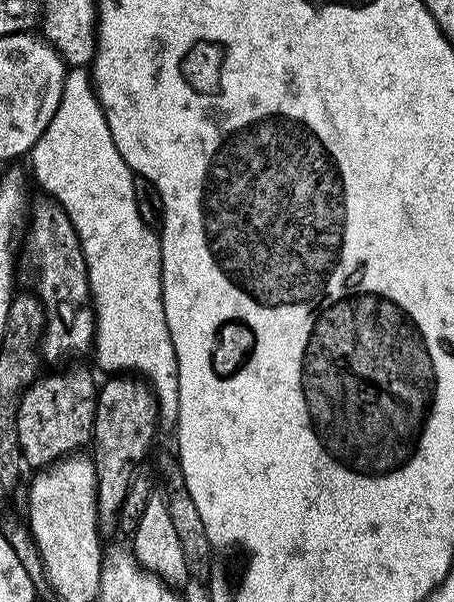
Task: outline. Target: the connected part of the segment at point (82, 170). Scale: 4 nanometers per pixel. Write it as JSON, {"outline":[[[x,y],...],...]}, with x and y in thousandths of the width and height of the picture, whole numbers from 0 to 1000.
{"outline":[[[156,111],[148,116],[148,126],[141,131],[141,154],[134,158],[132,176],[126,178],[123,188],[108,203],[106,211],[88,231],[64,252],[64,266],[77,279],[77,294],[86,299],[86,307],[97,314],[101,326],[119,334],[123,341],[134,341],[141,352],[148,354],[150,365],[156,367],[156,379],[163,392],[174,392],[174,400],[183,405],[183,427],[187,445],[192,449],[192,462],[200,472],[200,490],[205,495],[205,512],[209,515],[209,565],[205,568],[205,595],[233,618],[244,623],[280,621],[304,623],[308,628],[322,630],[341,656],[341,664],[350,668],[350,689],[361,701],[383,701],[394,691],[394,611],[390,610],[390,590],[381,583],[381,570],[372,556],[372,543],[368,532],[359,522],[359,463],[355,458],[355,442],[350,437],[350,395],[335,390],[324,395],[324,380],[319,364],[306,354],[306,334],[297,327],[297,301],[289,279],[267,264],[267,257],[258,251],[258,244],[249,238],[249,224],[240,218],[240,204],[227,189],[227,179],[218,169],[218,159],[209,154],[209,143],[200,131],[200,123],[189,113]]]}

